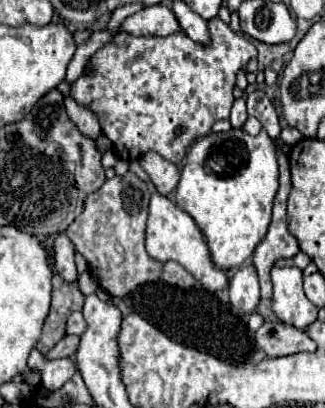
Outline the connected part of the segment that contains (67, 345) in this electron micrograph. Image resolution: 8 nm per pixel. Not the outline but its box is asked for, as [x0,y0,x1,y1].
[45,335,79,359]

